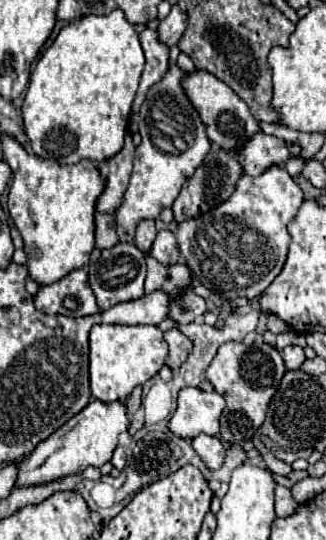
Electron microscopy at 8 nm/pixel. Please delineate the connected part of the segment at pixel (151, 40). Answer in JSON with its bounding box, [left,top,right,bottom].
[131,28,169,112]

